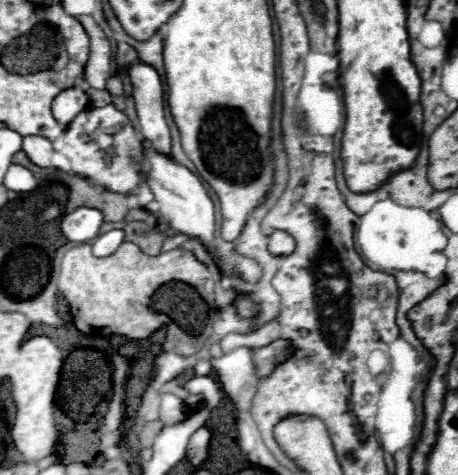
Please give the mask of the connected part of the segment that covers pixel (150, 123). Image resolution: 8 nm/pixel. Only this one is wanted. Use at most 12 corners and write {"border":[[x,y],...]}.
{"border":[[148,64],[130,68],[142,136],[170,156],[164,92]]}

